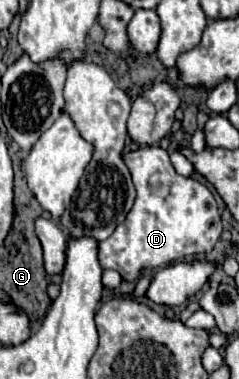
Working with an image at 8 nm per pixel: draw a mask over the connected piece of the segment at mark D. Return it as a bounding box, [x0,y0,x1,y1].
[99,146,221,282]

